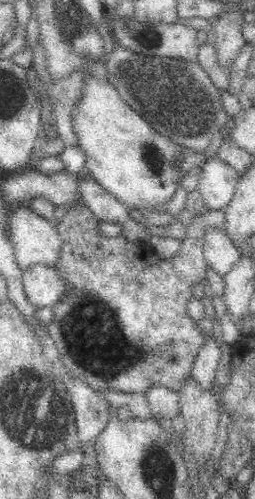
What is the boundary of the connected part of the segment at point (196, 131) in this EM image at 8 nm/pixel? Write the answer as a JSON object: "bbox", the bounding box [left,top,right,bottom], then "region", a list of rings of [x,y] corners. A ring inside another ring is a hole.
{"bbox":[106,45,231,152],"region":[[[115,45],[113,51],[107,55],[106,70],[108,82],[118,91],[121,99],[141,117],[144,117],[157,133],[196,152],[211,151],[221,134],[221,127],[231,118],[227,116],[227,112],[223,108],[219,90],[198,60],[187,61],[181,58],[146,56]]]}

